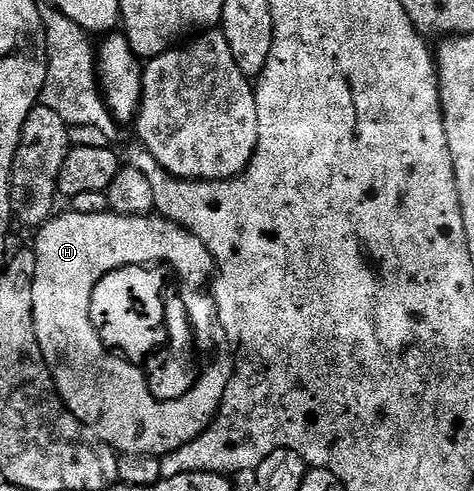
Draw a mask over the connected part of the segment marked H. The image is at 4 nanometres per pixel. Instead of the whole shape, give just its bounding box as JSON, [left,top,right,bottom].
[31,210,229,458]

